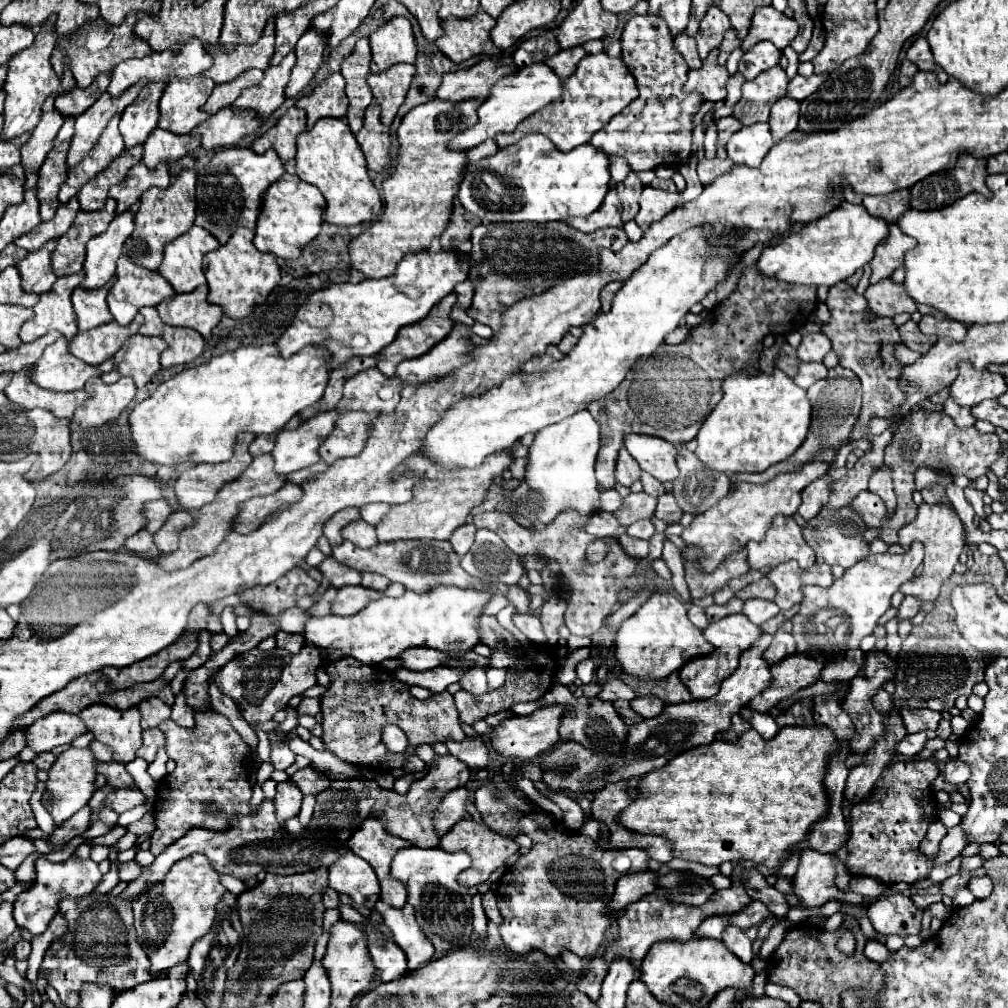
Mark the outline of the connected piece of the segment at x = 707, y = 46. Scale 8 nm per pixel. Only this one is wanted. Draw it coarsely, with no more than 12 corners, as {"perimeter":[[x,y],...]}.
{"perimeter":[[713,5],[695,35],[699,57],[721,45],[729,17]]}

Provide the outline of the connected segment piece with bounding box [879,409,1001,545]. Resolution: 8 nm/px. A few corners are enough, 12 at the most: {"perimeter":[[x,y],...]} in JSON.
{"perimeter":[[915,409],[885,447],[897,513],[879,539],[917,515],[915,471],[931,467],[977,479],[1001,441],[949,415]]}

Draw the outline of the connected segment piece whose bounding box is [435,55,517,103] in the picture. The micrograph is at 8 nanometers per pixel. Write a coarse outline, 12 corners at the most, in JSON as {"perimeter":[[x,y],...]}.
{"perimeter":[[509,55],[445,73],[437,99],[485,101],[517,67]]}

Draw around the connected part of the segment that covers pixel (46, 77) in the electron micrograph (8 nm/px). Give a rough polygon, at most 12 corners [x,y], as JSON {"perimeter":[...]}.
{"perimeter":[[51,17],[9,61],[3,139],[39,123],[49,95],[75,87],[57,75]]}

